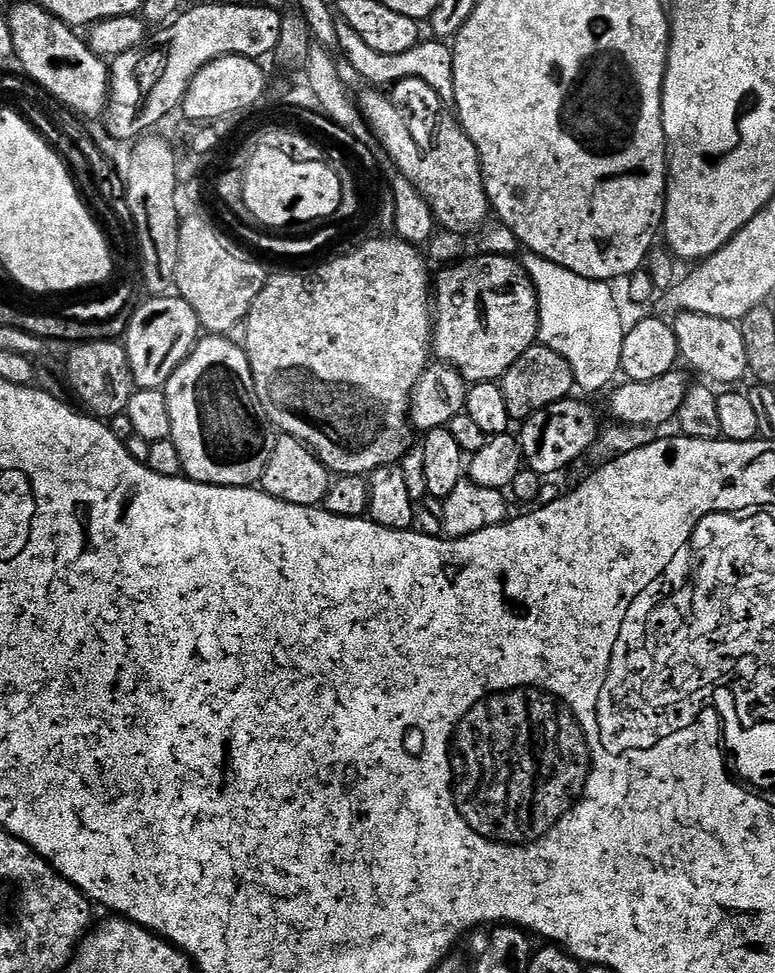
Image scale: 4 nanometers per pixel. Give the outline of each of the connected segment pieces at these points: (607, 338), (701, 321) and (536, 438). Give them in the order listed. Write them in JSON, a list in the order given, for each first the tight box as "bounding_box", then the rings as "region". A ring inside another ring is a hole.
[{"bounding_box":[520,252,626,391],"region":[[[533,252],[523,253],[520,261],[536,288],[536,297],[539,300],[539,343],[546,345],[548,349],[554,350],[570,362],[576,385],[580,390],[605,391],[621,373],[622,342],[626,331],[626,323],[624,324],[611,289],[613,287],[607,281],[583,278]]]},{"bounding_box":[671,312,749,386],"region":[[[677,312],[671,326],[678,342],[680,360],[688,363],[700,375],[698,377],[713,385],[736,386],[743,376],[749,375],[746,341],[742,338],[742,330],[737,321],[710,318],[706,314],[693,312]]]},{"bounding_box":[518,399,602,478],"region":[[[576,399],[554,402],[538,410],[519,425],[518,439],[520,453],[524,455],[524,464],[530,471],[537,472],[541,478],[548,478],[555,472],[570,467],[575,460],[583,461],[588,455],[590,446],[602,431],[602,424],[596,421],[595,410]]]}]

